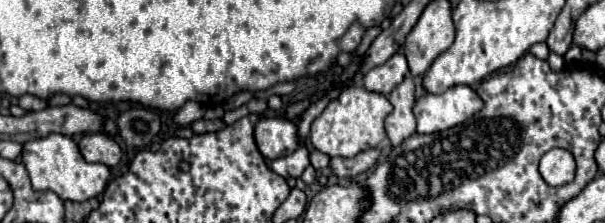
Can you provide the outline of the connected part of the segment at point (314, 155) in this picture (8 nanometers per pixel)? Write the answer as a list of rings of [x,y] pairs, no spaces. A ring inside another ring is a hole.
[[[310,148],[310,162],[312,162],[312,166],[316,170],[322,170],[322,168],[326,168],[330,164],[330,156],[328,154],[322,154],[320,150]]]

